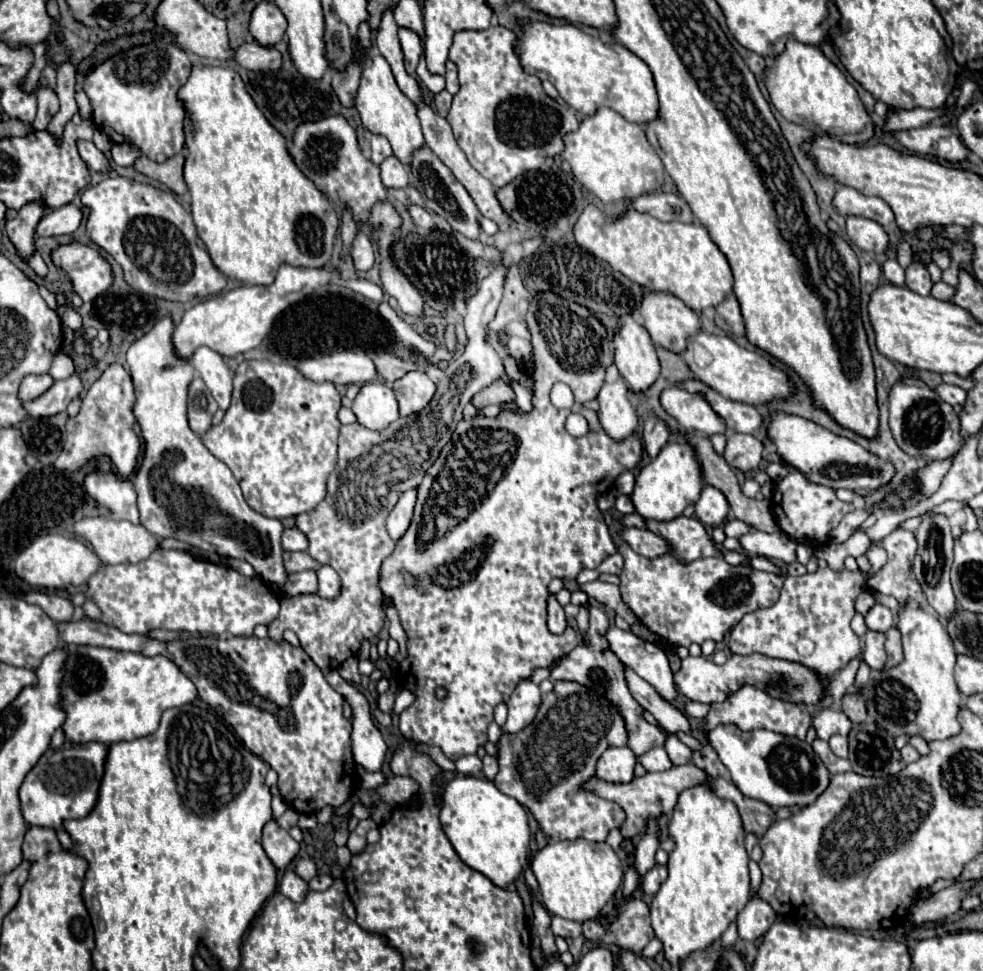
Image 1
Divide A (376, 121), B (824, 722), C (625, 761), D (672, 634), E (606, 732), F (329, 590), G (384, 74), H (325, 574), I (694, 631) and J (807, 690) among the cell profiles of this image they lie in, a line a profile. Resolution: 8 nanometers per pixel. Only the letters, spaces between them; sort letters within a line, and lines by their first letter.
A G
B
C
D I
E
F H
J

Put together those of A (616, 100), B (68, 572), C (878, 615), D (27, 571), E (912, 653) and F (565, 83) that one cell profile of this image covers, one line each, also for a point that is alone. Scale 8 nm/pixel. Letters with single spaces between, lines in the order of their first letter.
A F
B D
C
E

